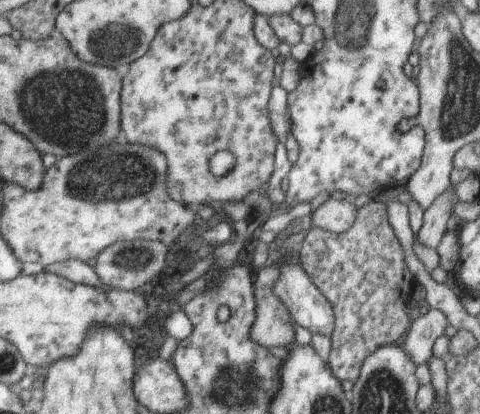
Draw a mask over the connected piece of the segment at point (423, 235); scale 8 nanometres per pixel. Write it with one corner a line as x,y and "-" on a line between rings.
452,185
448,192
441,194
429,208
424,210
423,227
416,235
419,244
433,249
439,247
445,232
447,232
447,222
449,222
458,201
455,186

